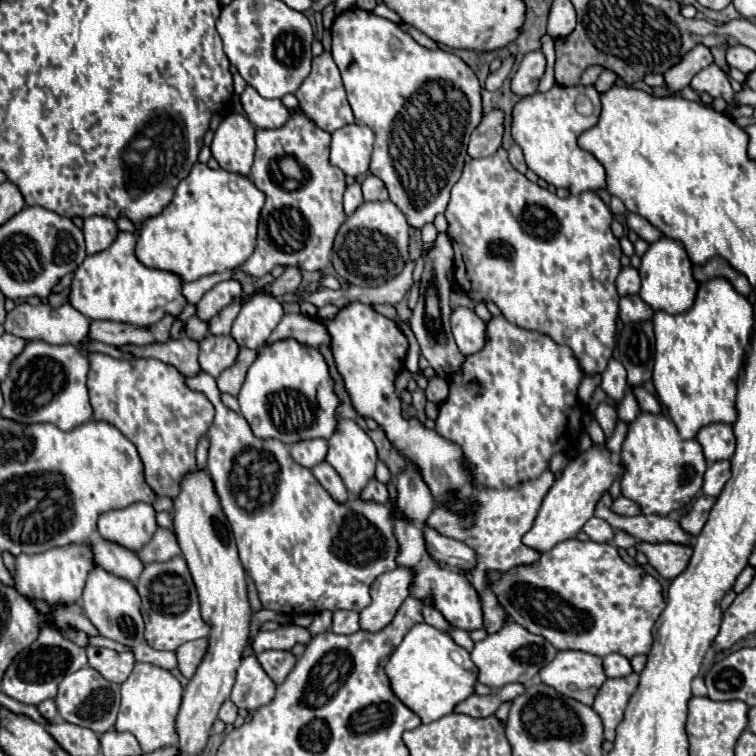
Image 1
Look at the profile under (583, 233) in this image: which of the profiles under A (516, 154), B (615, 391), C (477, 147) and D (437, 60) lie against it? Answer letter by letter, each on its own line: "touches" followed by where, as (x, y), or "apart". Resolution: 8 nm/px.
A: touches (512, 165)
B: touches (606, 366)
C: touches (484, 156)
D: touches (454, 183)

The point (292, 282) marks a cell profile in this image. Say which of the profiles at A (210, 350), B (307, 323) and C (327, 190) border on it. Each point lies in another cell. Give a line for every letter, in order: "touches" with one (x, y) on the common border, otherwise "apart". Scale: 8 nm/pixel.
A: apart
B: apart
C: touches (295, 266)

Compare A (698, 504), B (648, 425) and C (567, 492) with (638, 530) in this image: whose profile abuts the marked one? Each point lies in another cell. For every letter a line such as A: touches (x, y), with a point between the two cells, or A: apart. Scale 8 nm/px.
A: touches (683, 529)
B: touches (656, 514)
C: touches (597, 501)

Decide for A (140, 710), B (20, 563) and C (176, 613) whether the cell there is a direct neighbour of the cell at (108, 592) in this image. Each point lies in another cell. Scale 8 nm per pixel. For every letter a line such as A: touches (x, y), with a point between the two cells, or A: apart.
A: touches (153, 665)
B: touches (85, 582)
C: touches (144, 624)

